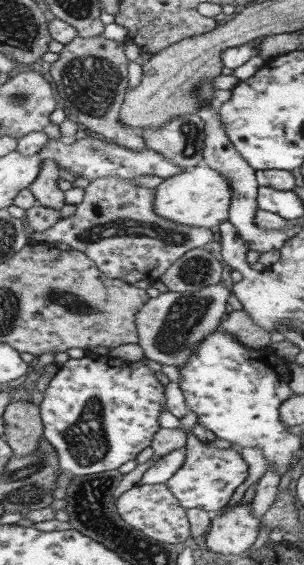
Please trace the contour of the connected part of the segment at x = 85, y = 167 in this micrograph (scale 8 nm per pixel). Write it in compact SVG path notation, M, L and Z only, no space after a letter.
M83 135L71 144L63 144L63 140L50 138L49 142L45 144L45 148L39 152L39 156L43 160L55 161L60 170L68 170L73 174L74 179L81 177L89 181L105 177L136 180L141 176L158 176L167 179L175 177L175 174L180 174L185 170L175 166L173 162L155 150L147 149L135 152L135 150L123 148L123 146L109 140L97 140L97 138Z

